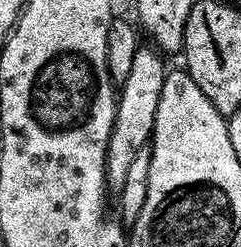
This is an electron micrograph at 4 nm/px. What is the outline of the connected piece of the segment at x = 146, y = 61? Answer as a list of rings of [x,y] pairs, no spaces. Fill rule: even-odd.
[[[138,45],[127,80],[119,84],[115,124],[105,157],[105,180],[110,191],[119,192],[123,188],[123,180],[127,180],[127,172],[131,169],[135,156],[139,156],[139,152],[150,145],[155,128],[155,112],[159,112],[159,92],[163,92],[163,80],[167,73],[164,61],[166,59],[161,51],[152,45]]]

